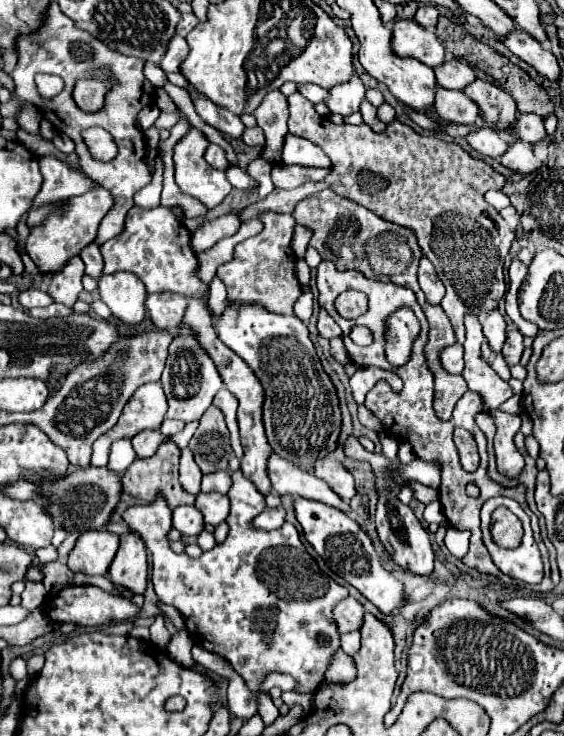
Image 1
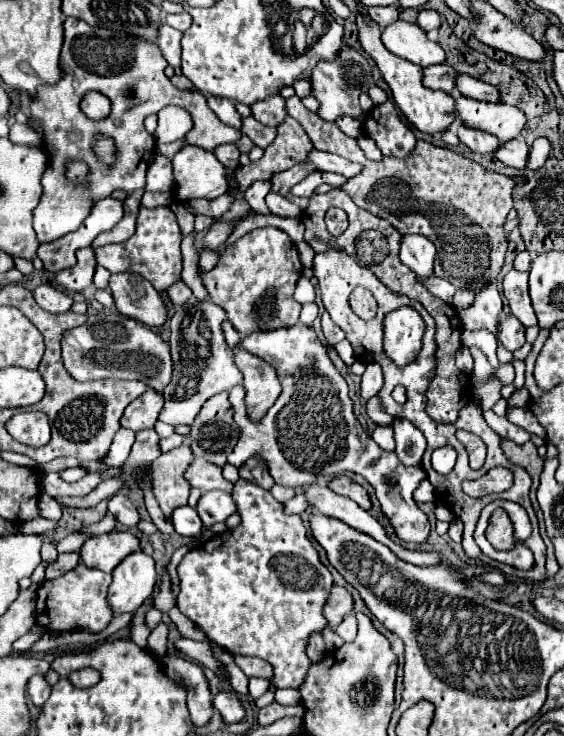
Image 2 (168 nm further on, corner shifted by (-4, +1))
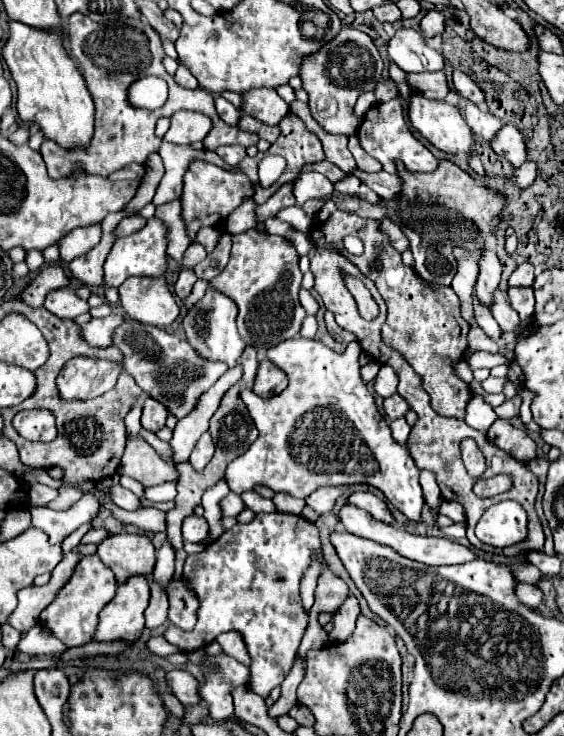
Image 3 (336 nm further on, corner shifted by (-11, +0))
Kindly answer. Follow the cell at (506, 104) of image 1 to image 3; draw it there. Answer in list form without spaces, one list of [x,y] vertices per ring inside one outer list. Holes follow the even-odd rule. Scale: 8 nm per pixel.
[[[453,72],[453,88],[473,104],[483,104],[485,102],[485,92],[463,72]]]

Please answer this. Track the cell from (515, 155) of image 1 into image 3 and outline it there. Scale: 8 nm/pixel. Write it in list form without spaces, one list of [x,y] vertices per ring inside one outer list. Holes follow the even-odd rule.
[[[503,126],[497,132],[497,136],[491,140],[491,148],[495,150],[495,154],[511,162],[515,168],[519,168],[527,160],[527,148],[525,148],[523,134],[515,126]]]

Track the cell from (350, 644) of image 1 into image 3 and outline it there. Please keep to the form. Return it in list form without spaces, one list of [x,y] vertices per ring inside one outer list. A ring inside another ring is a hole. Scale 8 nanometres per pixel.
[[[349,596],[345,602],[343,602],[343,608],[339,608],[339,612],[335,614],[333,618],[333,632],[329,634],[331,642],[345,642],[351,632],[355,630],[355,620],[359,616],[359,602],[355,596]]]

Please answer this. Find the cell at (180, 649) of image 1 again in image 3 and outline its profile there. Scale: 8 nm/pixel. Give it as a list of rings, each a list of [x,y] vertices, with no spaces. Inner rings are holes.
[[[171,670],[167,672],[167,682],[173,690],[173,694],[185,704],[185,706],[195,706],[199,704],[199,682],[193,674],[189,674],[187,670]]]

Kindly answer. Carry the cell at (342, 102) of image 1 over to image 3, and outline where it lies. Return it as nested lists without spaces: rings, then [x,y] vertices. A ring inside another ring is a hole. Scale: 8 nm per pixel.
[[[343,28],[335,40],[327,42],[323,46],[323,52],[317,52],[315,56],[307,56],[303,60],[303,70],[299,72],[303,80],[303,88],[309,94],[309,106],[313,118],[333,134],[345,134],[351,136],[359,128],[359,116],[355,116],[353,108],[361,92],[375,90],[377,78],[381,78],[383,62],[381,56],[373,44],[373,40],[359,30]]]

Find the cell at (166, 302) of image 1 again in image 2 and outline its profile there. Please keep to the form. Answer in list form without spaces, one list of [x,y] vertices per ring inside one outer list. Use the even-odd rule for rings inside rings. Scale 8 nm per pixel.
[[[180,281],[180,283],[172,285],[172,287],[168,287],[168,295],[170,295],[172,305],[180,307],[180,305],[184,305],[192,297],[192,291],[188,291],[188,285],[184,281]]]

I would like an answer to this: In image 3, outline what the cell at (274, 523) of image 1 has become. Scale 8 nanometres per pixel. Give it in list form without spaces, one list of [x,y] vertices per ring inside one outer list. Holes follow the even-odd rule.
[[[331,486],[331,488],[319,488],[315,490],[311,496],[307,496],[307,506],[311,510],[315,510],[317,514],[325,514],[325,512],[331,512],[335,500],[341,496],[343,488],[341,486]]]

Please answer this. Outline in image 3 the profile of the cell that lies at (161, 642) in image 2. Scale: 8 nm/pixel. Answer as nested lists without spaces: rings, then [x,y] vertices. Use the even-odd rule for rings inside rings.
[[[151,580],[151,604],[147,606],[147,612],[145,612],[145,618],[147,618],[147,628],[149,630],[155,630],[159,626],[163,626],[167,622],[167,610],[169,610],[169,602],[167,602],[167,596],[163,594],[163,590]]]

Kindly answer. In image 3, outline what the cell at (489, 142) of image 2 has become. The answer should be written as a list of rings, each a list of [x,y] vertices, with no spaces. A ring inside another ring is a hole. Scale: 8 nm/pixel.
[[[469,104],[469,106],[465,108],[465,114],[463,114],[463,116],[465,116],[465,122],[467,122],[467,126],[471,128],[473,136],[483,138],[485,142],[491,142],[493,136],[503,128],[501,118],[493,116],[491,112],[481,110],[481,108],[475,106],[475,104]]]

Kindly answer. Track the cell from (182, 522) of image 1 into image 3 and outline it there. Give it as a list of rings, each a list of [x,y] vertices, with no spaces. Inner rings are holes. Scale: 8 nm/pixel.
[[[191,514],[183,520],[183,540],[185,542],[203,542],[209,534],[209,524],[203,516]]]

